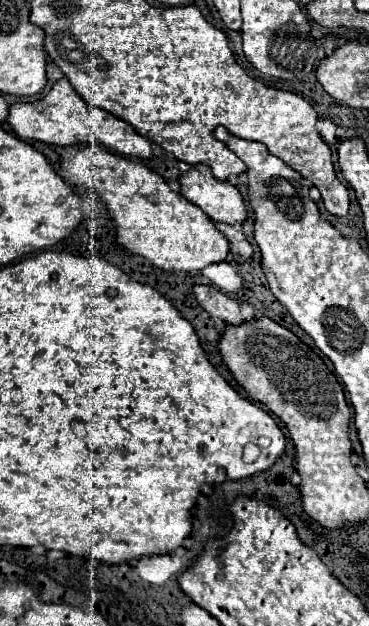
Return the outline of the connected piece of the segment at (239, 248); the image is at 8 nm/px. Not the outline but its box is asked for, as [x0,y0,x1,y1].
[215,224,253,258]

